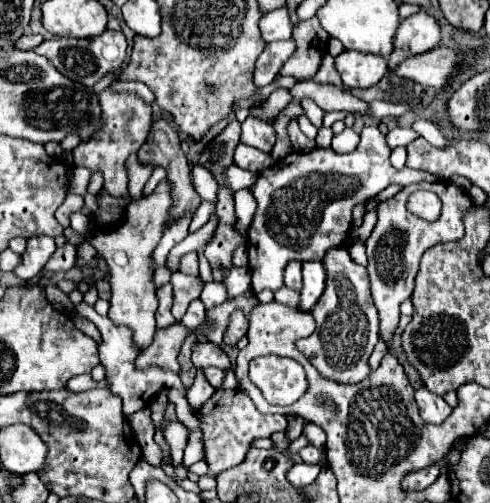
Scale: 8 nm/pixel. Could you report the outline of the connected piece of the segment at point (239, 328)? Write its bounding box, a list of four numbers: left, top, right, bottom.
[224,310,248,346]

